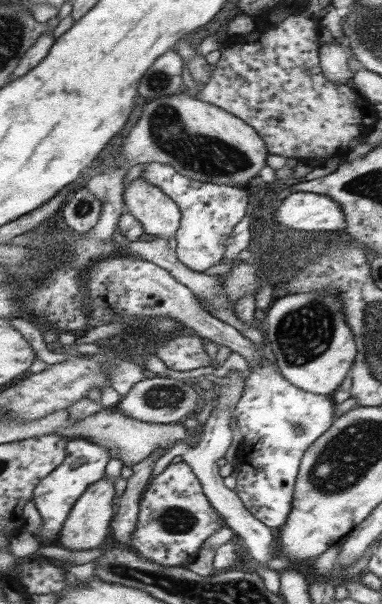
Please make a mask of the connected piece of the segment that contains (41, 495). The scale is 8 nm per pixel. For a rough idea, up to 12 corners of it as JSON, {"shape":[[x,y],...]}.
{"shape":[[86,438],[36,486],[40,543],[59,539],[84,492],[106,477],[111,451]]}

